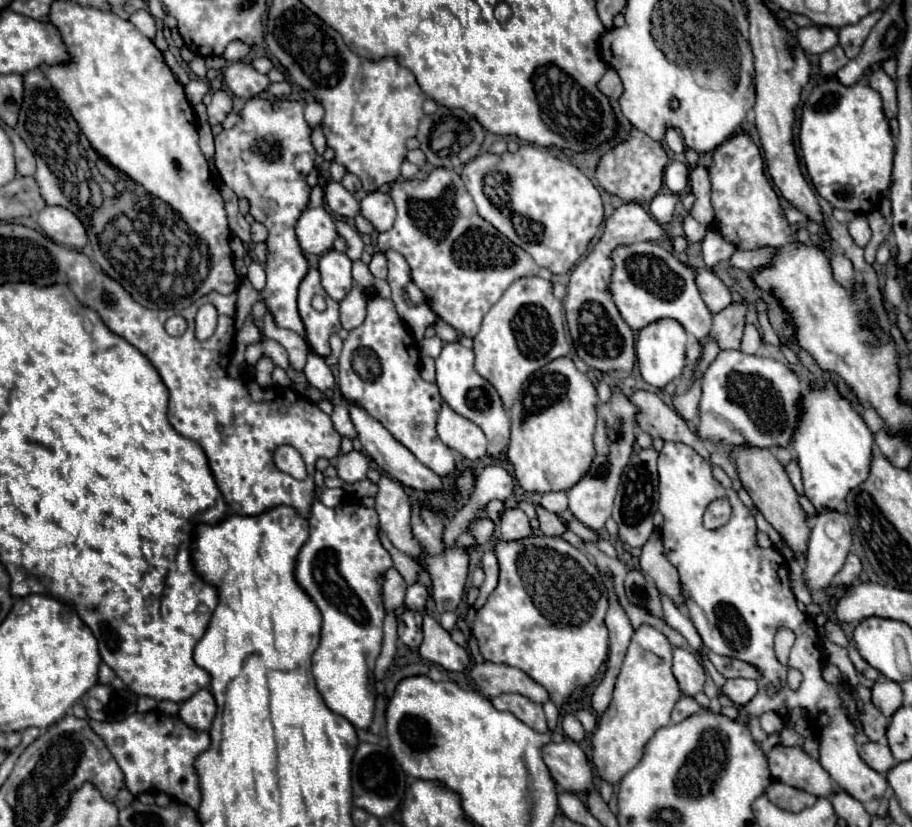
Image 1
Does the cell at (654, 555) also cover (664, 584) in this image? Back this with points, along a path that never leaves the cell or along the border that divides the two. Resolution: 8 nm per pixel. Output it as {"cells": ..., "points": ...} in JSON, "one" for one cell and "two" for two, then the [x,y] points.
{"cells":"one","points":[[657,570]]}

